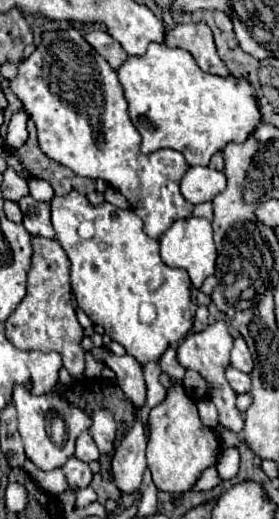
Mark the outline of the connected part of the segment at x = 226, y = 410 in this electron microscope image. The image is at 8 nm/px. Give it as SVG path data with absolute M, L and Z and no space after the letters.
M217 320L213 324L209 324L205 330L201 332L191 332L185 336L183 344L177 350L177 358L181 362L183 368L191 368L195 372L199 372L207 384L209 384L209 398L213 400L213 404L219 410L219 424L231 432L241 432L245 422L243 416L239 414L239 410L235 408L235 390L229 386L227 378L225 378L225 368L229 366L229 354L233 348L233 336L229 334L229 326L223 320Z

